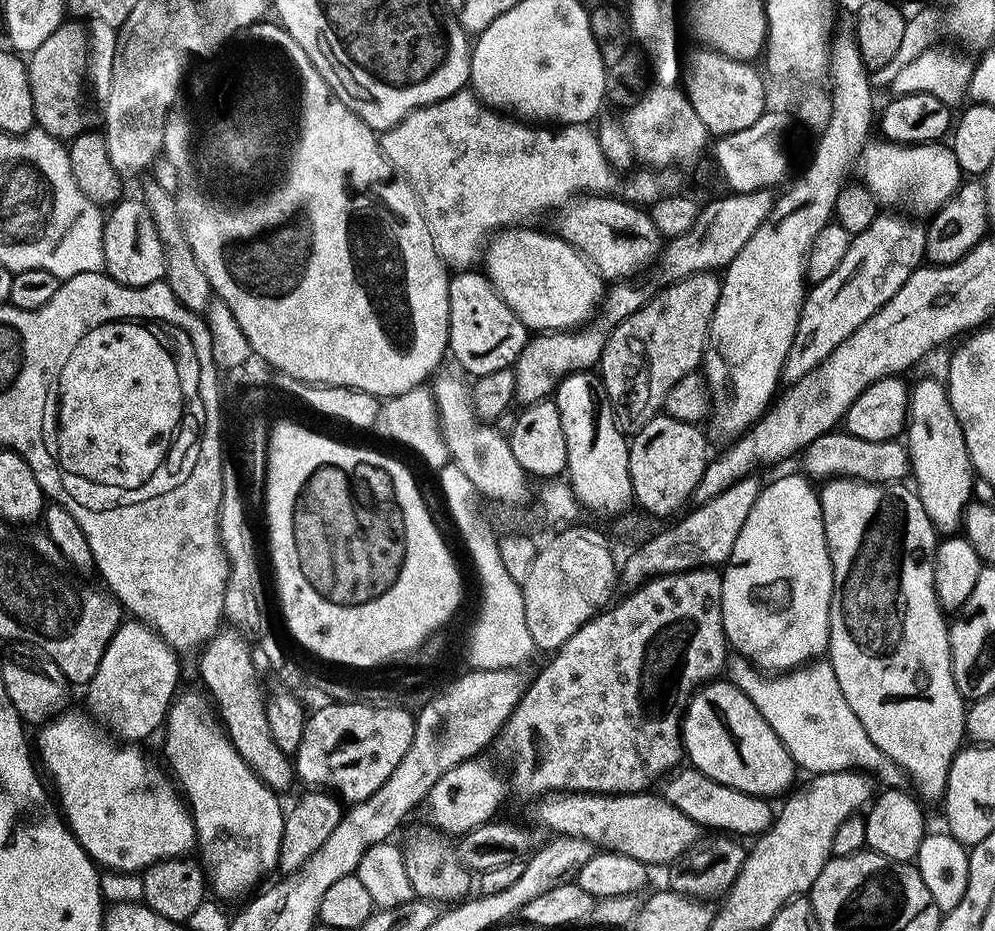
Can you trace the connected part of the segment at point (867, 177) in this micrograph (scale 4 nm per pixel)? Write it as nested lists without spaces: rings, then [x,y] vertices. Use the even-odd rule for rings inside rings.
[[[891,138],[873,139],[862,150],[858,161],[858,176],[881,205],[889,204],[887,207],[892,210],[905,208],[913,212],[911,215],[916,218],[928,218],[939,212],[962,185],[960,163],[951,147],[940,142],[905,144]]]

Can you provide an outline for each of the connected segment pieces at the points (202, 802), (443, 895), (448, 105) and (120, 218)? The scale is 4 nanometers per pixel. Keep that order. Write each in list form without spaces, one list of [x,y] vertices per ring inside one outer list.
[[[181,691],[168,707],[163,736],[164,756],[181,784],[179,787],[195,822],[196,848],[211,891],[213,888],[219,895],[216,896],[222,899],[234,898],[252,889],[264,874],[277,867],[285,817],[279,802],[281,799],[258,779],[246,762],[242,762],[242,754],[238,754],[228,741],[228,733],[224,731],[207,695]]]
[[[424,824],[412,828],[404,838],[402,851],[406,877],[416,898],[430,900],[437,906],[452,906],[463,901],[471,893],[468,891],[474,888],[473,873],[464,867],[456,853],[455,843],[444,832]]]
[[[461,90],[448,96],[445,100],[439,100],[436,104],[428,104],[425,108],[415,108],[410,115],[402,122],[398,122],[394,127],[387,128],[385,132],[379,133],[380,149],[388,157],[392,167],[403,179],[407,180],[409,186],[416,192],[416,197],[420,200],[420,205],[424,211],[424,217],[428,223],[428,229],[434,242],[434,250],[440,255],[441,261],[452,270],[468,270],[472,264],[481,259],[484,249],[490,237],[506,228],[527,225],[532,222],[535,216],[540,216],[543,212],[548,212],[551,208],[560,210],[565,207],[573,198],[579,198],[585,194],[612,194],[617,190],[616,177],[618,172],[612,168],[610,162],[599,146],[599,138],[595,131],[588,124],[566,124],[563,126],[533,126],[528,122],[521,122],[511,115],[505,114],[495,108],[489,108],[475,92],[471,90]]]
[[[124,198],[109,212],[112,213],[107,213],[102,234],[103,271],[111,280],[117,280],[119,284],[131,288],[161,283],[166,270],[166,258],[162,238],[158,236],[158,226],[150,214],[148,205],[140,198]]]

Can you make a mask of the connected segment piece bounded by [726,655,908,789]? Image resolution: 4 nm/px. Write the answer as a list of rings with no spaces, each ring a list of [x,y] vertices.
[[[733,655],[726,665],[726,676],[754,702],[758,714],[770,722],[770,730],[778,734],[797,769],[805,768],[808,774],[859,770],[871,774],[883,789],[905,787],[908,780],[905,773],[870,742],[866,726],[858,722],[858,714],[850,710],[850,702],[842,698],[842,686],[838,686],[838,678],[834,678],[827,659],[817,658],[791,672],[765,674],[743,656]]]

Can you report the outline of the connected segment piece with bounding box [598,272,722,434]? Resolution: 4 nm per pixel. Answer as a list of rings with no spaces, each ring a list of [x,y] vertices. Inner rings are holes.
[[[699,272],[685,280],[676,280],[661,288],[608,335],[598,375],[612,403],[616,424],[625,434],[640,432],[646,422],[661,415],[670,390],[686,374],[701,367],[721,283],[715,272]]]

